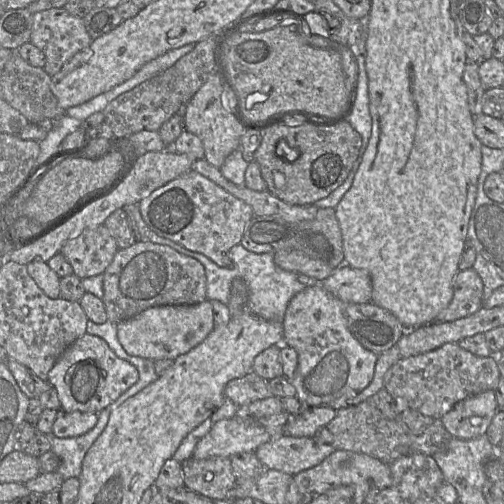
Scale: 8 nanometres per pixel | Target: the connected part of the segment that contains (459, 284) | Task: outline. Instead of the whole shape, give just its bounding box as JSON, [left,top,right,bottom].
[434,270,483,322]

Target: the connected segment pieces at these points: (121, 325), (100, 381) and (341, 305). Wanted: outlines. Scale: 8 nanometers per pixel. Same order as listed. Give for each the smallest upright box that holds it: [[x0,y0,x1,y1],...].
[[117,302,214,360],[48,333,139,413],[282,283,378,406]]

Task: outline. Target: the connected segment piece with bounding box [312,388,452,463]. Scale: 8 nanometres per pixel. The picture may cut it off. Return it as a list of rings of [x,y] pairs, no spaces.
[[[382,388],[358,405],[337,410],[335,417],[312,438],[319,444],[333,446],[335,450],[363,453],[390,463],[413,454],[433,456],[447,449],[452,435],[441,419],[421,414],[409,407],[404,399],[394,397]]]

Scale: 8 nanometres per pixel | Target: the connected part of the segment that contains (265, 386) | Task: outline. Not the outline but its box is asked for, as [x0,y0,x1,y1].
[224,371,272,409]

